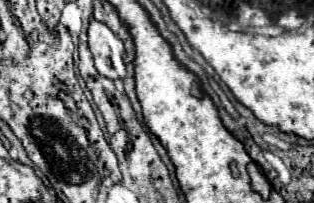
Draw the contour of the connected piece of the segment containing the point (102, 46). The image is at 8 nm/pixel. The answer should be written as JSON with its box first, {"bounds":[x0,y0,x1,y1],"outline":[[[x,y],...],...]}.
{"bounds":[89,19,127,81],"outline":[[[91,19],[89,25],[89,49],[93,53],[95,69],[99,71],[99,75],[113,81],[125,79],[127,69],[123,41],[119,41],[119,37],[115,37],[115,33],[107,25],[95,19]]]}

